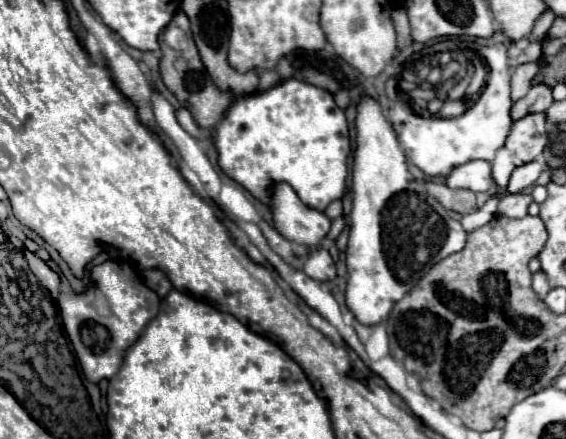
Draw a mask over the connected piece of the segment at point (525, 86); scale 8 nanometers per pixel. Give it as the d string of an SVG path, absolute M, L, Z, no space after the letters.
M528 62L528 64L520 64L514 68L512 72L512 100L514 102L520 100L530 90L530 82L538 70L540 70L538 62Z

